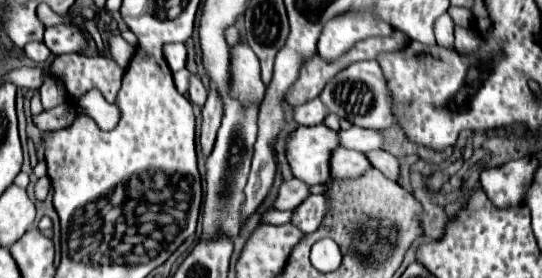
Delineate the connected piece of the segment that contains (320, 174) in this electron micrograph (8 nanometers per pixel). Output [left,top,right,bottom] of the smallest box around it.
[286,124,340,184]

